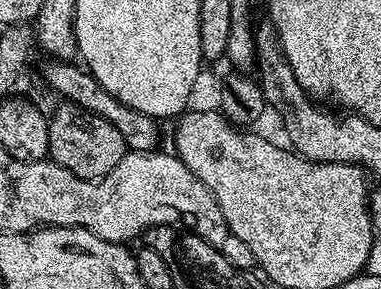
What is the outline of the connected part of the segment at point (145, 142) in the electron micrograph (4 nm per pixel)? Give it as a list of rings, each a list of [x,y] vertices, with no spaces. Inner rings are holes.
[[[45,60],[41,66],[41,74],[45,77],[46,84],[58,94],[58,99],[87,108],[91,112],[103,116],[103,120],[115,124],[115,128],[119,128],[119,136],[123,136],[129,150],[158,149],[158,119],[147,116],[147,112],[135,112],[135,108],[127,108],[127,104],[123,104],[115,96],[111,96],[111,92],[103,89],[95,80],[95,76],[90,74],[84,65],[73,60]]]

